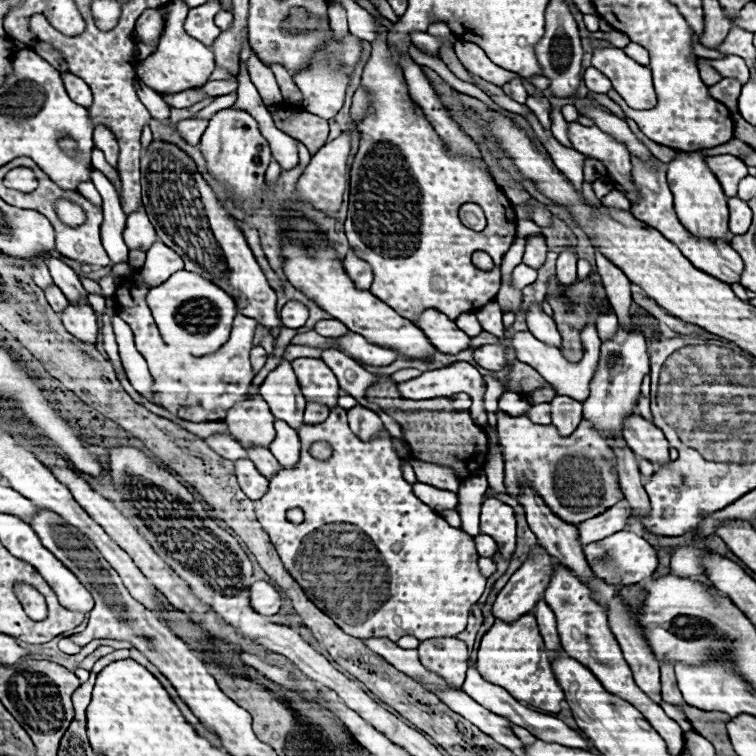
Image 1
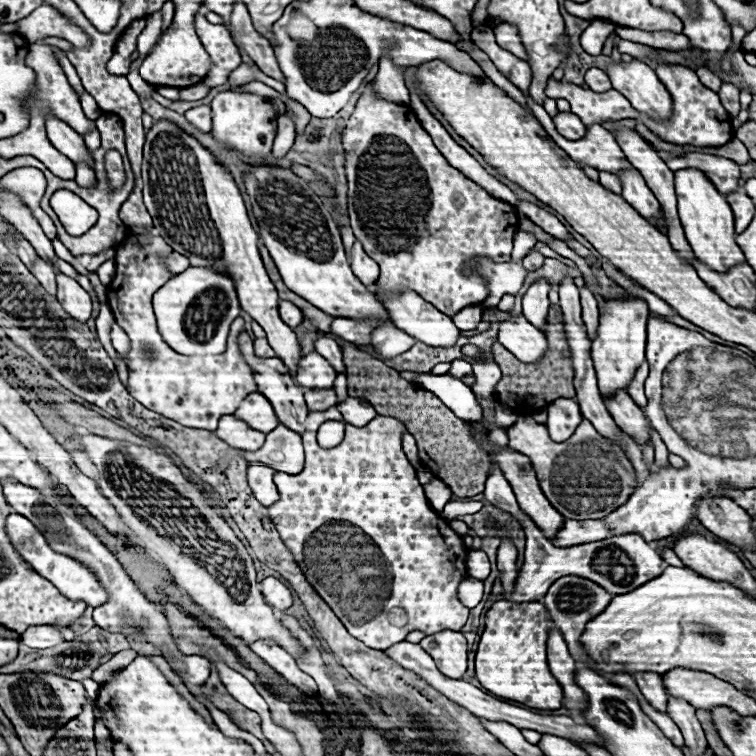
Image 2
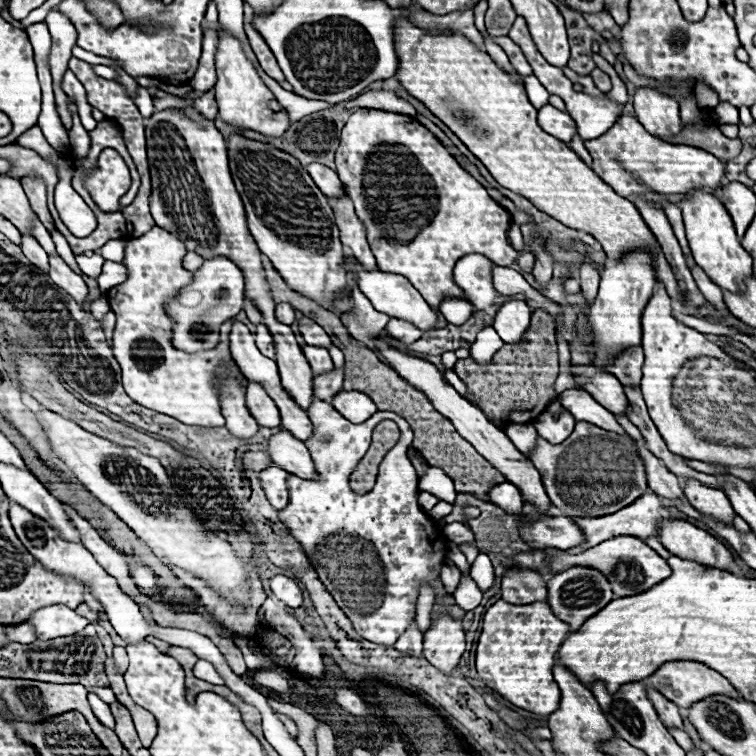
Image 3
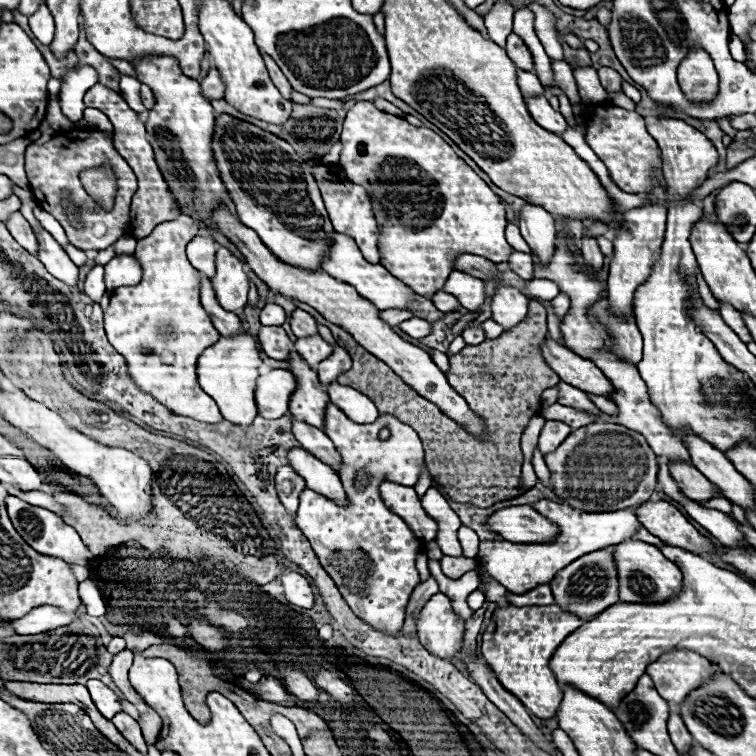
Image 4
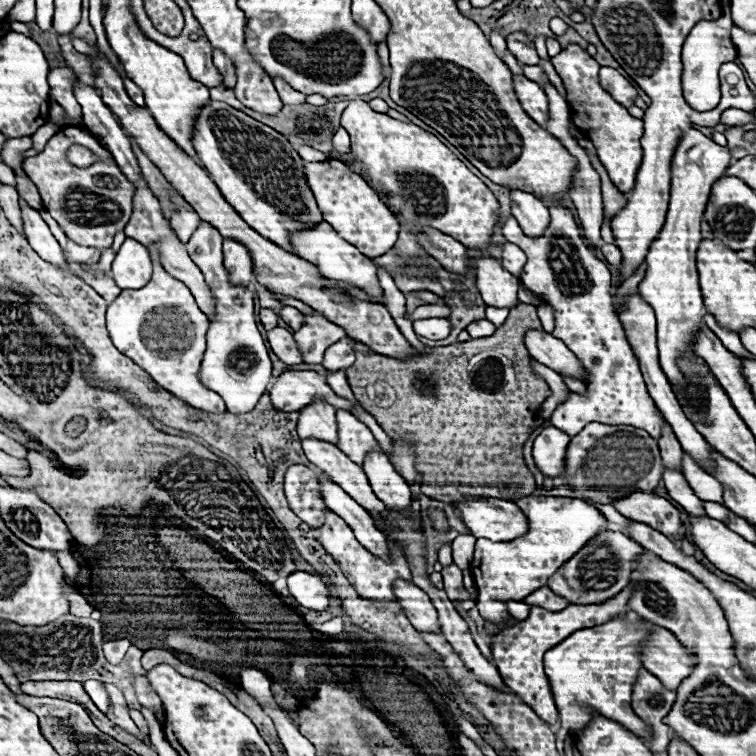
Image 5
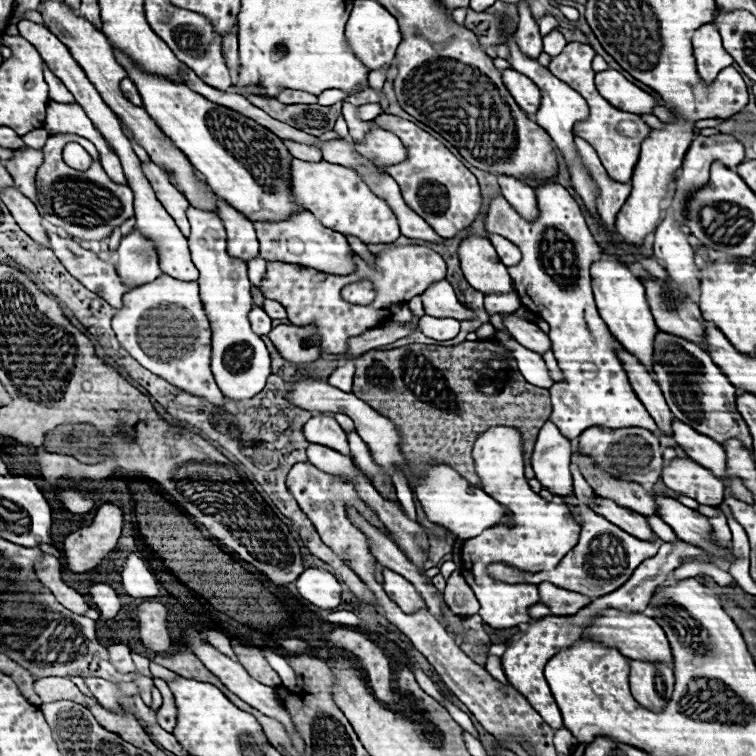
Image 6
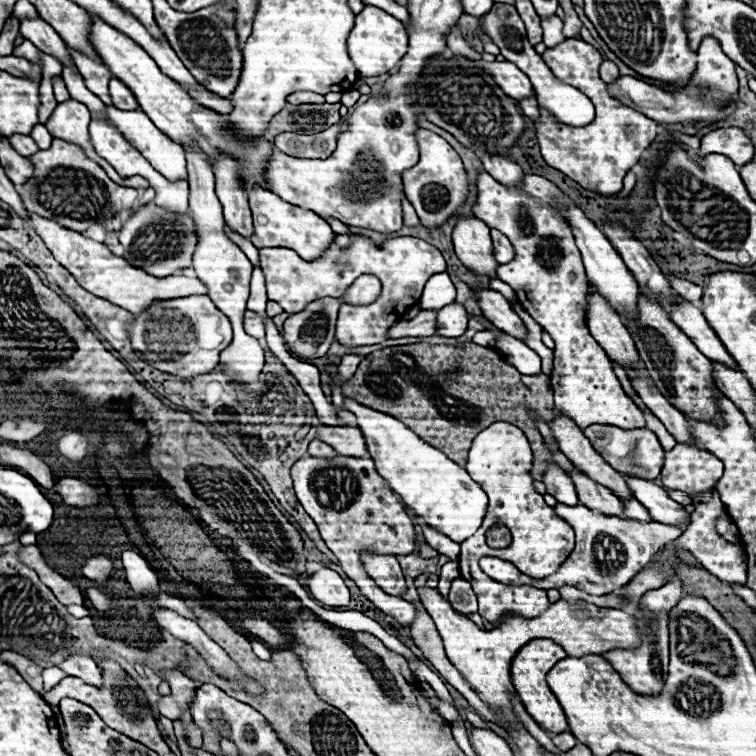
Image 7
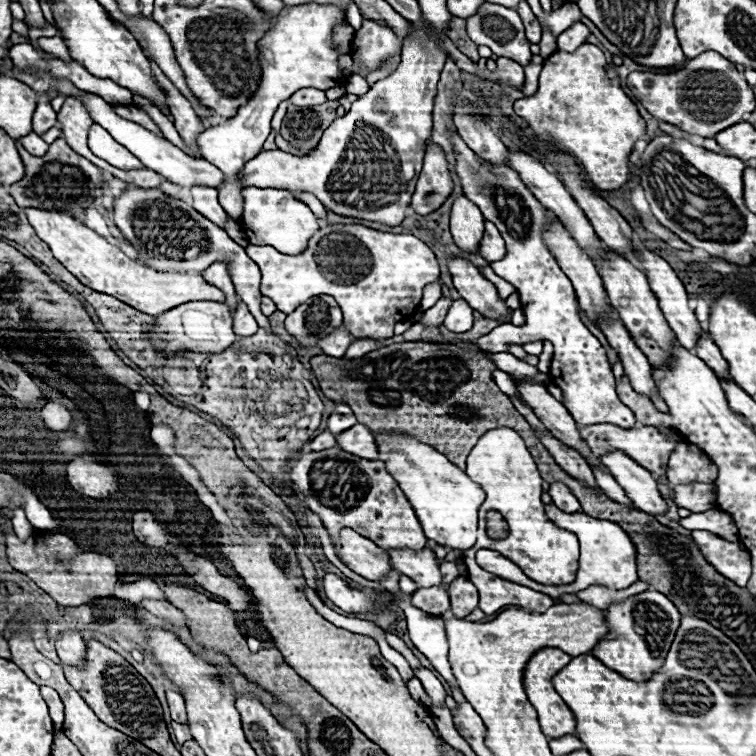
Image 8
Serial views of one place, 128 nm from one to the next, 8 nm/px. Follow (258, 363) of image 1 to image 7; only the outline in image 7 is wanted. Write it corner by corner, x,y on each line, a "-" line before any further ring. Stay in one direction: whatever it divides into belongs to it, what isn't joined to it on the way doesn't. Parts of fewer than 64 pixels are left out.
322,298
310,302
302,312
292,314
282,328
282,338
292,354
304,360
322,358
334,342
334,324
340,300

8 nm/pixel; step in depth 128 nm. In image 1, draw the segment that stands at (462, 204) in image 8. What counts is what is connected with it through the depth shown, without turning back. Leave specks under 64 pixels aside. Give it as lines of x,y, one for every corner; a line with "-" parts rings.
586,326
580,336
582,336
582,344
584,344
584,358
579,362
569,362
563,357
558,348
536,340
530,332
514,334
512,346
514,346
514,352
516,352
518,360
532,366
534,370
538,370
540,376
556,388
558,394
570,396
570,398
574,398
578,402
584,402
590,396
590,382
592,382
592,378
594,378
594,374
598,370
598,358
600,358
600,344
602,342
598,338
596,326

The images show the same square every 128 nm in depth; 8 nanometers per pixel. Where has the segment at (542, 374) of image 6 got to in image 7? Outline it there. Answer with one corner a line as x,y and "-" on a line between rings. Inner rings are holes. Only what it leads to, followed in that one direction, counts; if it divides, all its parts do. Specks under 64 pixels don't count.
446,272
442,274
434,274
430,278
430,282
426,284
422,298
418,300
418,306
422,310
440,310
448,304
456,302
456,288
450,280
450,276
-
478,316
478,322
486,330
496,334
496,350
500,350
500,354
506,358
506,362
516,366
526,376
536,376
540,372
540,358
538,358
538,354
534,350
530,350
522,340
504,334
496,326
492,326
484,316

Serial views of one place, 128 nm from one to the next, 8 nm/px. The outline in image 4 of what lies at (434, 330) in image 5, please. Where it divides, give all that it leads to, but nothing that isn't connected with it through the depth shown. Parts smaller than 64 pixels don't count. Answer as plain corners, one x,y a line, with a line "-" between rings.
410,318
410,320
404,320
400,322
400,330
412,338
424,338
430,334
432,330
432,324
428,324
426,320
420,320
420,318

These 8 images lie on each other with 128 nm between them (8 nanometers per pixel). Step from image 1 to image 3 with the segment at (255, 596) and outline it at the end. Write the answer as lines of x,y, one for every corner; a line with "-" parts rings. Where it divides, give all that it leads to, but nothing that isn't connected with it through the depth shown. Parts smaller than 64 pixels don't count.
278,574
278,576
270,578
270,590
286,606
290,606
290,608
300,608
302,606
302,588
298,586
296,580

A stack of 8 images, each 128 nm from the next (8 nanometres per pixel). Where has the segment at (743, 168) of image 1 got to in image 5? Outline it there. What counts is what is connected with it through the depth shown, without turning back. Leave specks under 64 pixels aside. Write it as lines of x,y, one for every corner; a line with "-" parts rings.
570,44
564,48
558,56
552,58
552,64
560,78
564,80
564,86
568,90
568,100
572,104
572,118
576,126
590,136
588,140
594,144
596,154
600,162
606,166
612,182
624,192
632,192
636,182
636,172
642,164
642,146
640,138
644,134
644,122
640,118
634,118
628,114
624,106
620,106
606,90
602,90
598,82
598,70
600,64
588,56
586,50
582,50
578,44

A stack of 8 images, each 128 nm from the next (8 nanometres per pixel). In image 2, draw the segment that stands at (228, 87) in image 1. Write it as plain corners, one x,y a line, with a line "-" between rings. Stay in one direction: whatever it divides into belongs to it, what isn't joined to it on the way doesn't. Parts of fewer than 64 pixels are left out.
196,84
196,86
188,86
188,88
184,88
184,90
180,90
180,100
182,102
190,102
190,100
200,100
200,98
204,98
204,96
208,96
208,92
210,92
210,88
208,86
204,86
204,84

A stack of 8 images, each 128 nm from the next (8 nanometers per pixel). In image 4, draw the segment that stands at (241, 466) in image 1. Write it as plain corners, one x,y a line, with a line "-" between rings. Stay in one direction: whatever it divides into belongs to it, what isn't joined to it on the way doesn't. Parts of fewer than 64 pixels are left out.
280,466
276,472
276,492
288,514
296,512
300,490
304,490
304,480
292,470
292,466

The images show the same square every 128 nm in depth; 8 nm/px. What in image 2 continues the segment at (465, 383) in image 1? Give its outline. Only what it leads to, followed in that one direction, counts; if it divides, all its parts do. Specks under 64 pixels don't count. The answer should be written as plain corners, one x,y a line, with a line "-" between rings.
456,358
456,360
450,364
448,374
450,374
450,376
454,376
454,378
458,378
458,380
462,380
464,376
472,374
472,364
470,364
470,362
466,362
466,360
462,360
462,358

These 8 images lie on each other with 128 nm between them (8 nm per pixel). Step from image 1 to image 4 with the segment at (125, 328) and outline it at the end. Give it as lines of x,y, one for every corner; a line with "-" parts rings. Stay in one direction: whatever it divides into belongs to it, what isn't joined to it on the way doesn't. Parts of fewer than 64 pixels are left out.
94,266
88,276
86,276
86,282
84,282
84,292
94,300
94,302
100,302
102,294
106,292
106,286
104,286
104,266

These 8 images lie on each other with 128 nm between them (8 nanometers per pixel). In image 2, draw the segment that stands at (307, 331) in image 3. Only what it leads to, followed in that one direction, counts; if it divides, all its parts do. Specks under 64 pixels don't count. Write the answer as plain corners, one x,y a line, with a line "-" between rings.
320,336
316,340
316,352
322,354
324,358
328,358
328,362
332,362
336,372
344,372
346,374
346,366
344,366
344,360
342,360
342,350
340,350
340,346
332,338

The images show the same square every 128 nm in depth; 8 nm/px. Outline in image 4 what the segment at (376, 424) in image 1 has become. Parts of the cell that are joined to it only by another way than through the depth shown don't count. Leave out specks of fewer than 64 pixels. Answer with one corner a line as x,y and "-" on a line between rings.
338,382
328,386
330,402
336,404
352,422
374,422
378,418
378,410
372,400
368,400
364,394
350,386
342,386

